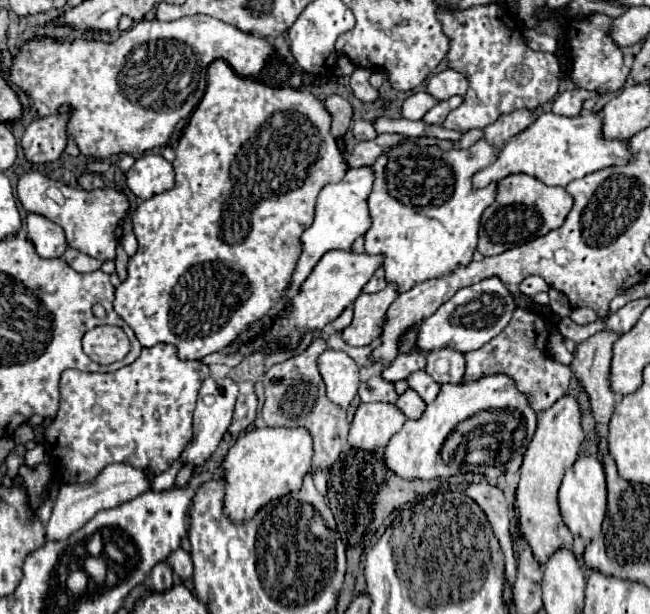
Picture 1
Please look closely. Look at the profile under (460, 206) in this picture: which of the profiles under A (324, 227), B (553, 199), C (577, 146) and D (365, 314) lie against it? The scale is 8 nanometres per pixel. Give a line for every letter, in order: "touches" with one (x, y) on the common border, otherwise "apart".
A: touches (367, 200)
B: touches (482, 213)
C: touches (482, 169)
D: touches (396, 284)

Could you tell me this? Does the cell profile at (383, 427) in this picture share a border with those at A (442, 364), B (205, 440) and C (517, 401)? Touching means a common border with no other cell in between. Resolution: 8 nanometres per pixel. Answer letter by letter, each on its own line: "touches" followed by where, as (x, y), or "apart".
A: apart
B: apart
C: touches (393, 435)

